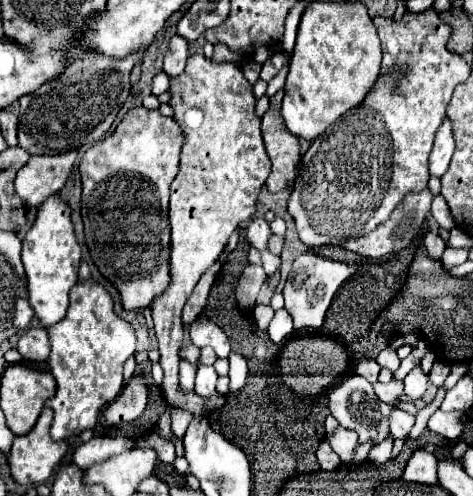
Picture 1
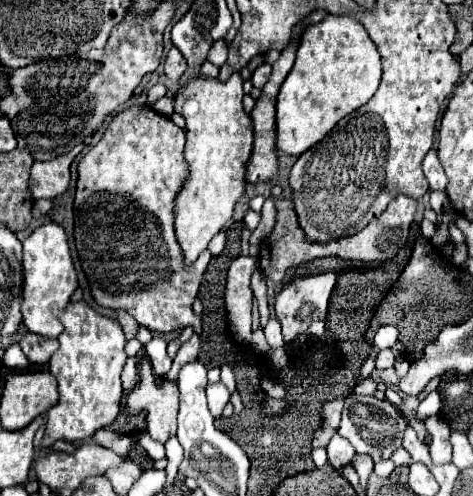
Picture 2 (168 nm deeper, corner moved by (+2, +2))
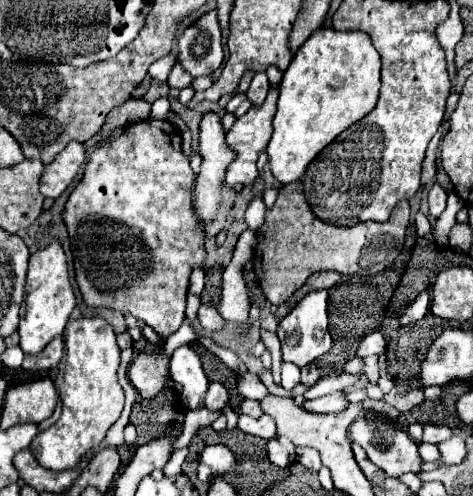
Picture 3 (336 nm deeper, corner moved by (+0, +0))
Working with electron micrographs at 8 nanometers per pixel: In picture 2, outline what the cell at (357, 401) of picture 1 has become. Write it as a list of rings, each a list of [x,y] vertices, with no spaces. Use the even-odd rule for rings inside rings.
[[[353,396],[345,402],[343,408],[343,418],[339,424],[341,436],[347,438],[357,454],[367,454],[373,462],[381,462],[393,456],[393,452],[401,446],[403,442],[403,432],[407,428],[405,418],[399,414],[399,410],[387,402],[387,400],[377,400],[375,396]]]

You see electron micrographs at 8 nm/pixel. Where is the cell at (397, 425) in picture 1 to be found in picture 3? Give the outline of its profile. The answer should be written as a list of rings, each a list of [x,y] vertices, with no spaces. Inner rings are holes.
[[[421,442],[419,444],[419,456],[421,456],[423,462],[437,462],[441,458],[441,452],[439,452],[439,448],[435,444]]]

